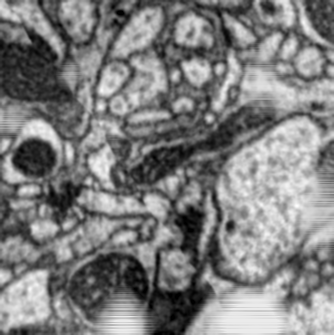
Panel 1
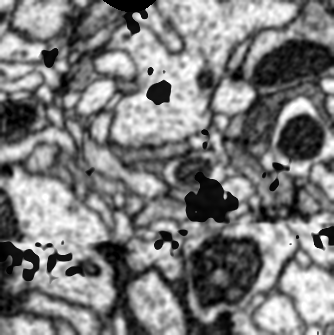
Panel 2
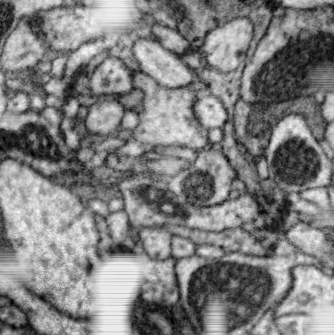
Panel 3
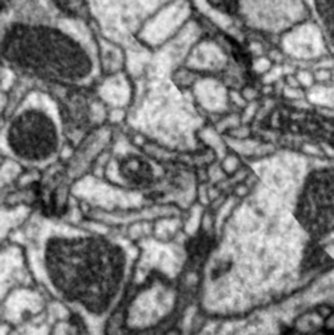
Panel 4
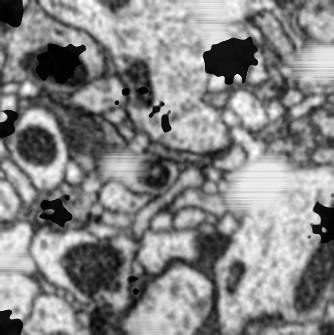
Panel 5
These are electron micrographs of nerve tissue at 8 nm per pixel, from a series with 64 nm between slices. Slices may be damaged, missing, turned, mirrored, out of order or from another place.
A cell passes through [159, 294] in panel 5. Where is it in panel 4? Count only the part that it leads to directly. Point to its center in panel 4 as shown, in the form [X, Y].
[151, 305]

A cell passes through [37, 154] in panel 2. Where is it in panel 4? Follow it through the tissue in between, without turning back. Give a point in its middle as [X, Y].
[253, 148]

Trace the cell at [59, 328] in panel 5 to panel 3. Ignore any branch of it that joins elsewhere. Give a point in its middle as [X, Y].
[297, 327]

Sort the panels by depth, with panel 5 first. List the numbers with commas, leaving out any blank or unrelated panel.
5, 2, 4, 3, 1

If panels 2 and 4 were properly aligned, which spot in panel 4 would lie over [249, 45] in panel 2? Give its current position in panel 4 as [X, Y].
[98, 38]

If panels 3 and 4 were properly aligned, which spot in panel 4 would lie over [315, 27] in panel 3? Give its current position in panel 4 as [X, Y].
[31, 10]

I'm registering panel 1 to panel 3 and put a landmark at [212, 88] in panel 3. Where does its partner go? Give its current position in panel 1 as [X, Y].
[99, 53]

